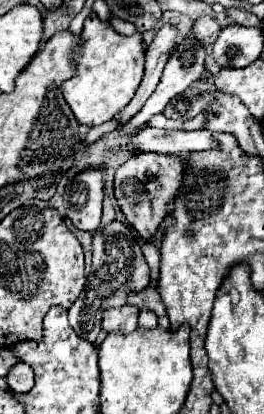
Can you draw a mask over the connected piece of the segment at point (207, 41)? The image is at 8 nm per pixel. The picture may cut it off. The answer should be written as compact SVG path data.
M200 17L192 27L192 35L204 45L212 45L218 39L220 31L222 31L222 25L218 25L214 17Z

